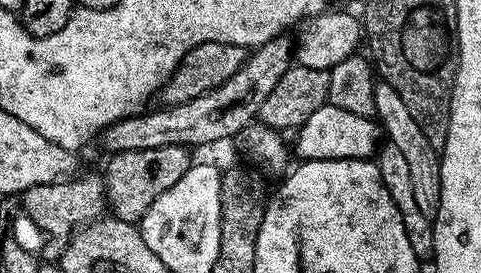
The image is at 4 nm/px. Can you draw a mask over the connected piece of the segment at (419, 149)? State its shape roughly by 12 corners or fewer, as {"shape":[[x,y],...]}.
{"shape":[[373,86],[376,120],[409,164],[415,204],[441,206],[440,152],[399,91]]}

